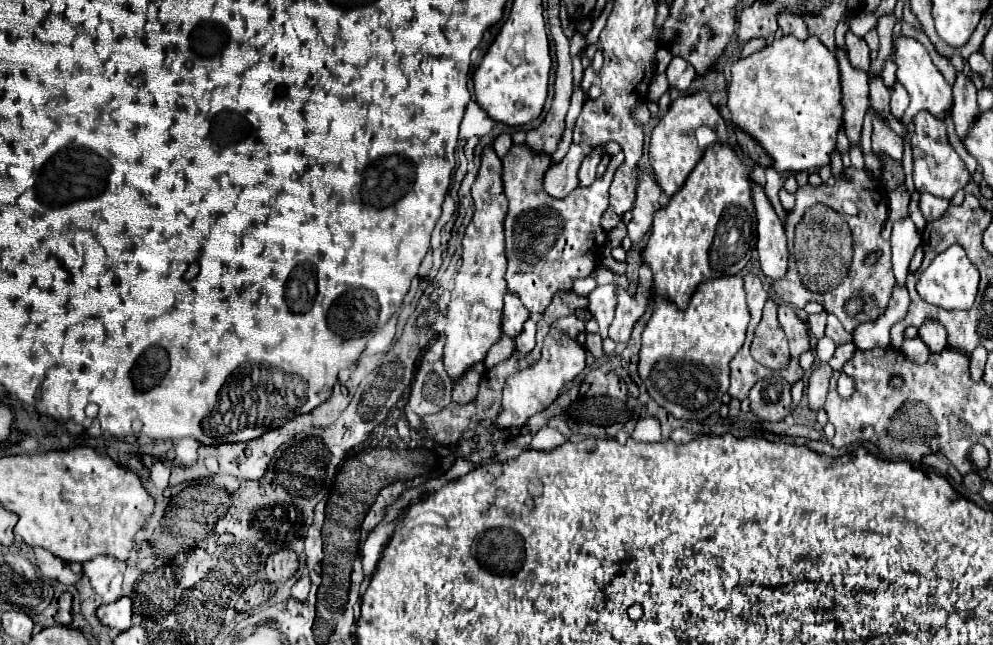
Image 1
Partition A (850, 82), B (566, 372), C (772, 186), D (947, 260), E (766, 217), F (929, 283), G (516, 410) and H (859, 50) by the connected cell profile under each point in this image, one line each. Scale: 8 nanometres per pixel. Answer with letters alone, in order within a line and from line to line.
A
B G
C
D F
E
H

